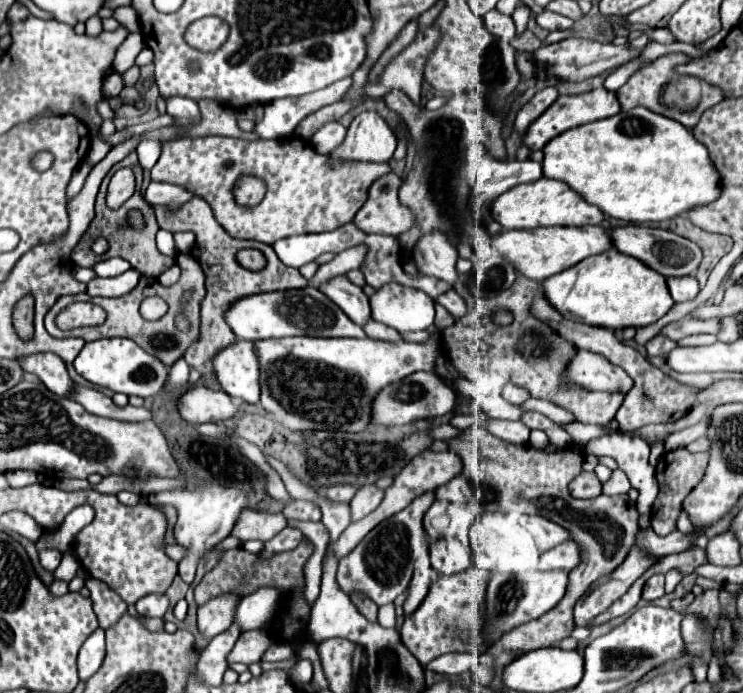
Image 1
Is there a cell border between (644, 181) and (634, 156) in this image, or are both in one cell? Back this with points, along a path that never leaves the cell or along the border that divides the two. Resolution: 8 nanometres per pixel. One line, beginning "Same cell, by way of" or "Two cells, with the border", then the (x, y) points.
Same cell, by way of (640, 169)

